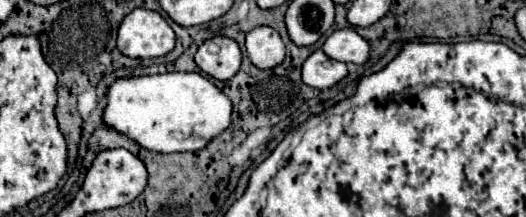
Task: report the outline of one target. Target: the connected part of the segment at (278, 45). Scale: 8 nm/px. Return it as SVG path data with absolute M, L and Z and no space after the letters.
M254 27L246 35L246 51L258 69L272 69L284 61L284 41L272 27Z

